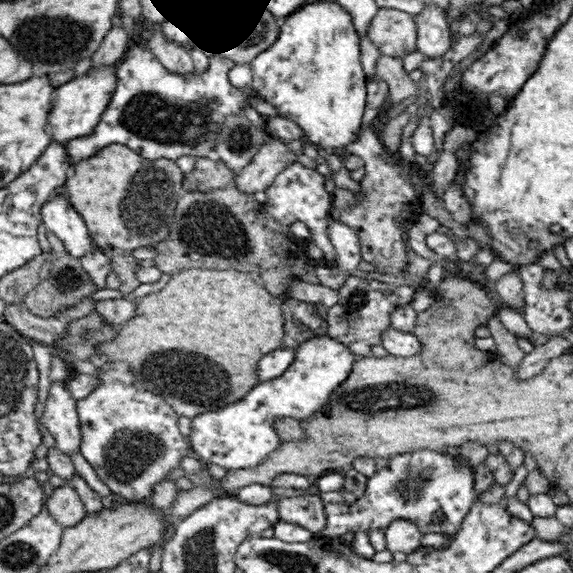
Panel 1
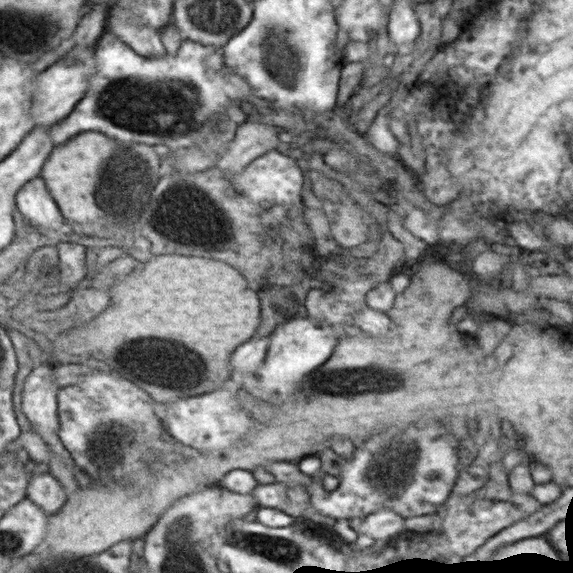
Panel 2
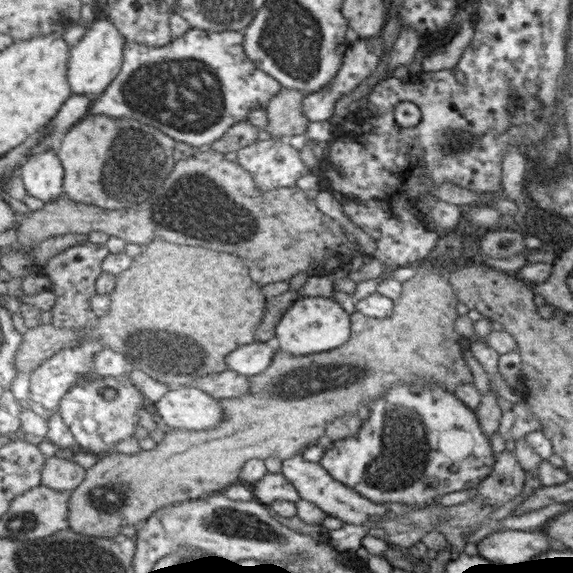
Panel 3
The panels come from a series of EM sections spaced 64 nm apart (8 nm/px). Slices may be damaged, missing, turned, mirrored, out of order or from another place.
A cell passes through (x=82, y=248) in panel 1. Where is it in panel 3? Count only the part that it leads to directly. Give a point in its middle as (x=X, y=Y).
(x=41, y=174)

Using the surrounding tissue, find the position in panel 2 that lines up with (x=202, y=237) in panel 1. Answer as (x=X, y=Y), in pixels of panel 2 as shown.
(x=179, y=224)

